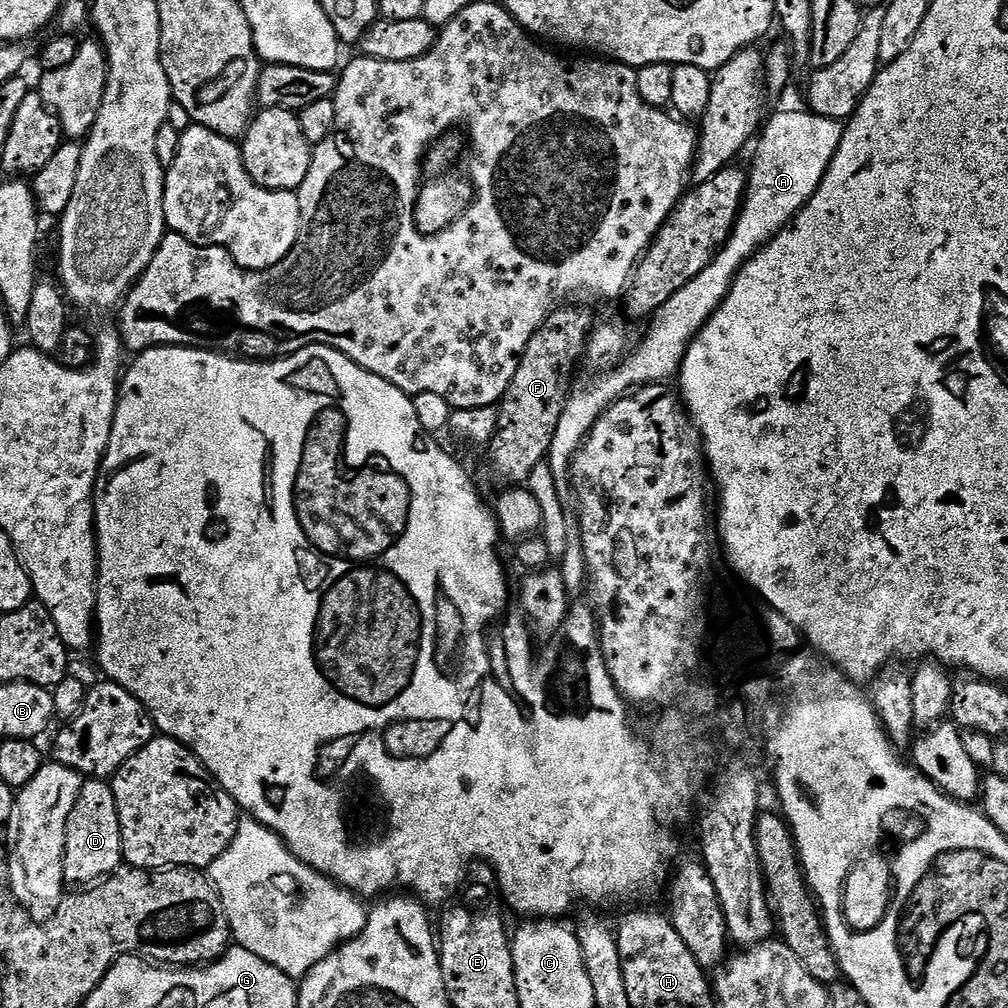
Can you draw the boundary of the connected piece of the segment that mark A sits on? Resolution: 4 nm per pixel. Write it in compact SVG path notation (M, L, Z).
M811 111L780 112L772 121L769 119L759 133L760 145L756 148L756 157L752 160L752 169L746 172L747 187L736 223L719 252L704 270L675 292L663 306L651 317L648 337L623 357L621 368L604 370L601 376L593 378L589 384L569 395L568 403L562 410L554 442L550 446L546 463L552 468L557 493L561 498L573 495L572 459L595 426L601 414L620 397L629 395L646 384L667 381L668 375L679 369L684 358L684 350L691 343L701 325L713 316L723 302L737 272L752 256L755 256L772 237L783 232L792 223L792 217L804 207L805 202L814 194L820 184L820 176L811 176L808 171L812 164L823 165L831 160L840 145L841 125L835 120L827 120Z

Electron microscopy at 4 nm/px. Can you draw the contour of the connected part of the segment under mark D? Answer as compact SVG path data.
M85 779L80 786L78 802L74 802L74 810L70 810L70 822L66 826L64 879L69 885L76 884L72 886L92 886L113 875L121 864L120 823L118 822L118 806L114 802L114 790L108 780Z

